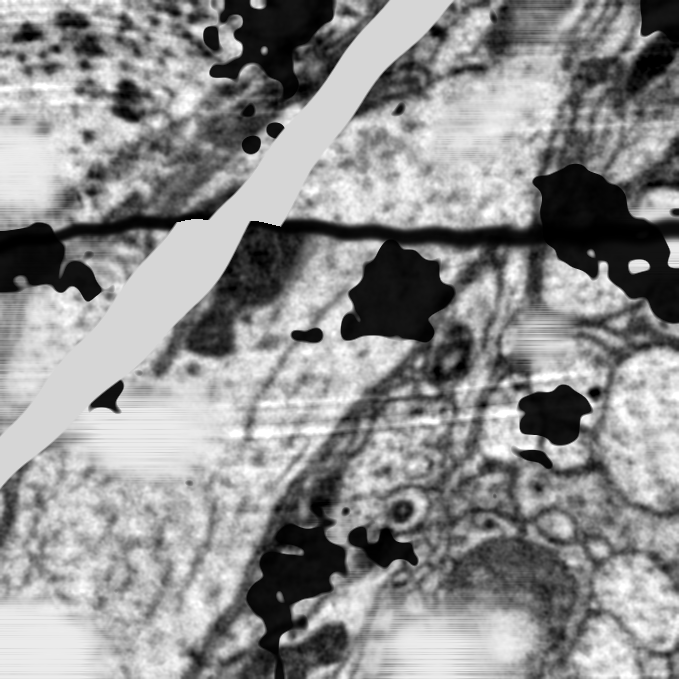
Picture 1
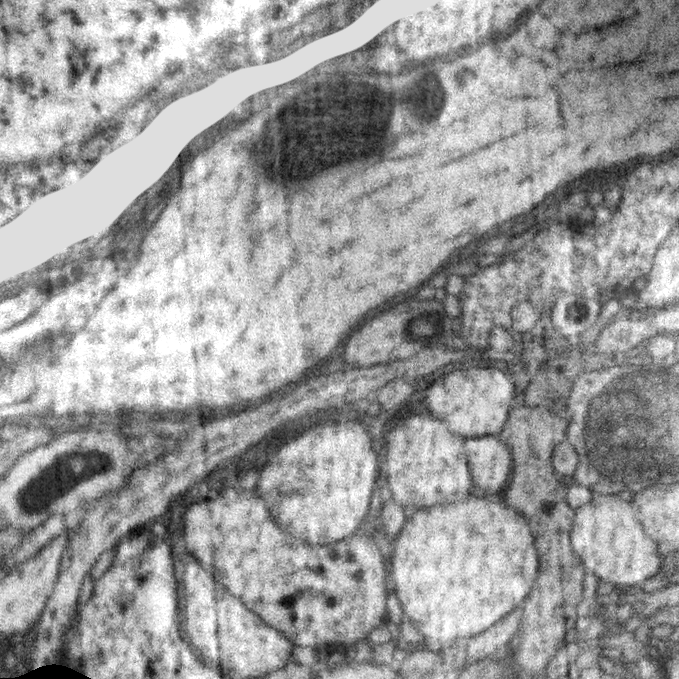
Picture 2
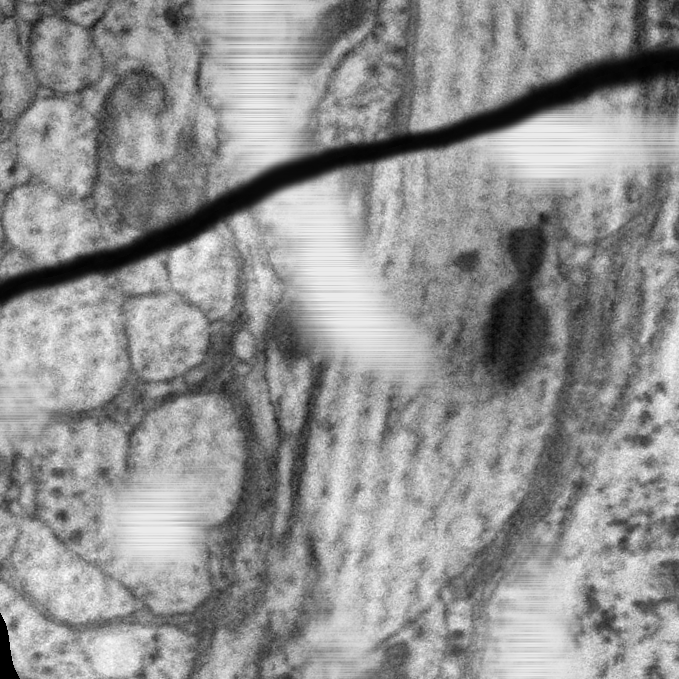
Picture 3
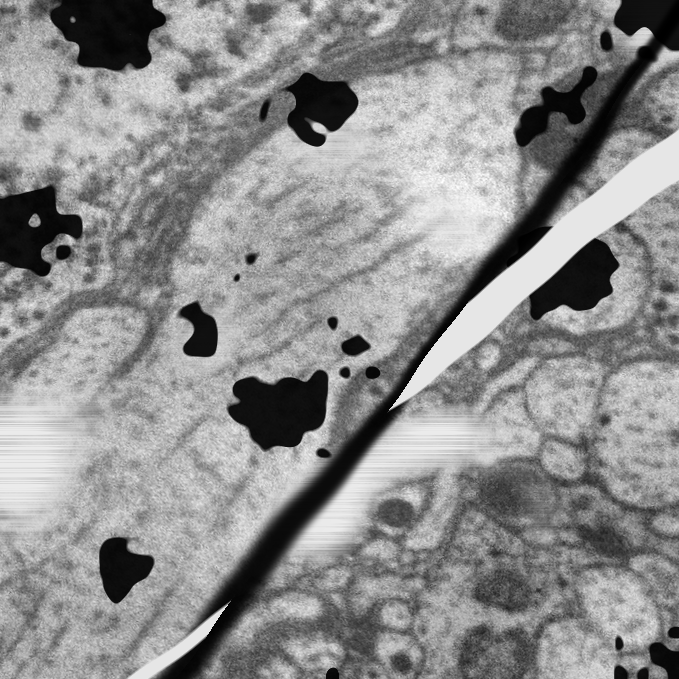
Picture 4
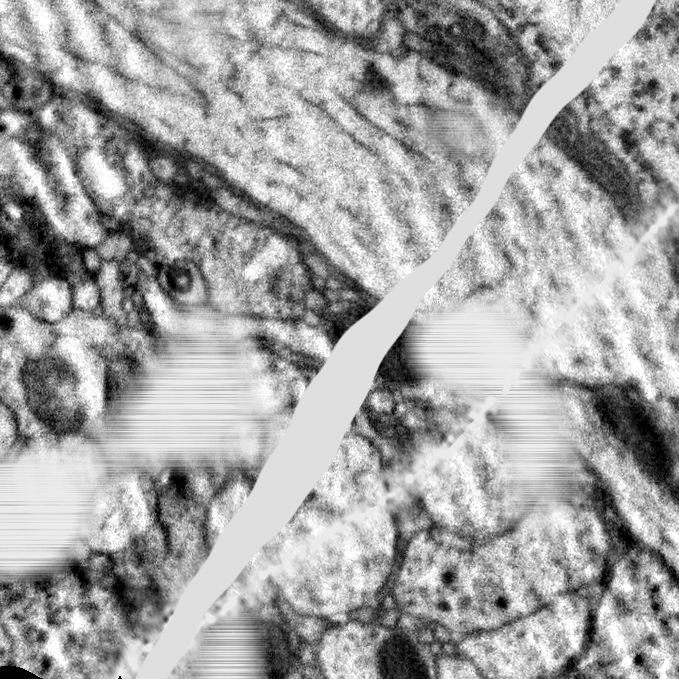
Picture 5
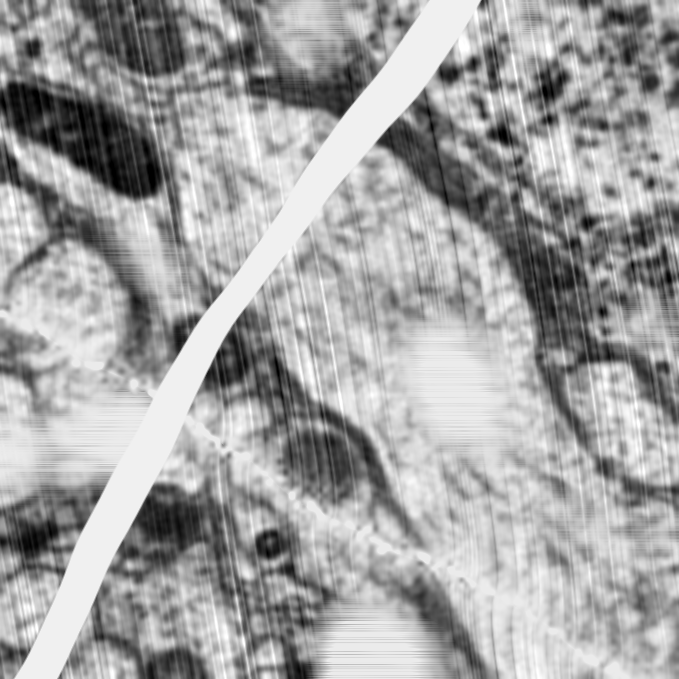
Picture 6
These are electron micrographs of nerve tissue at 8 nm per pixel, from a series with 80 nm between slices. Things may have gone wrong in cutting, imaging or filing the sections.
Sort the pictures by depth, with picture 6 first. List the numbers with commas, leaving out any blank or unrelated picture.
6, 4, 5, 3, 1, 2

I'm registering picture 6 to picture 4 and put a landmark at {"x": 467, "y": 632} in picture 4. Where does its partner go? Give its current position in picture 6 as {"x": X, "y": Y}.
{"x": 203, "y": 661}

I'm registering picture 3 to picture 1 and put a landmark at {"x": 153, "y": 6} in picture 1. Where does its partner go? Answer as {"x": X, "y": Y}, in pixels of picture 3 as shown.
{"x": 664, "y": 526}

